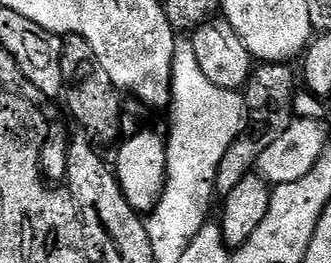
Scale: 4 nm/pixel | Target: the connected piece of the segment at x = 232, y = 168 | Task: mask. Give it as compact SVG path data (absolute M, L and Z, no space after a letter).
M260 63L248 77L246 92L243 94L246 110L246 128L226 151L218 167L216 190L221 198L230 195L242 179L246 179L255 170L258 159L290 127L294 119L294 98L298 92L296 81L292 78L289 66L284 63Z

